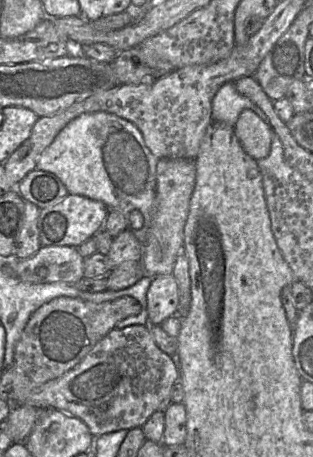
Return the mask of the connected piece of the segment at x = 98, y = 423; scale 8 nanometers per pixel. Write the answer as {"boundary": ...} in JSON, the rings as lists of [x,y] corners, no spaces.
{"boundary":[[[148,325],[112,329],[74,368],[35,388],[22,405],[57,409],[82,420],[94,437],[142,428],[150,416],[172,403],[171,389],[179,380],[173,359],[154,342]]]}

